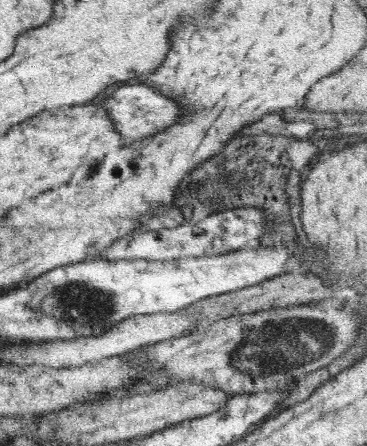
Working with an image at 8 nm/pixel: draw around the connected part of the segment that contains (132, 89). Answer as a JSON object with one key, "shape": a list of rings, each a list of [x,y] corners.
{"shape":[[[140,80],[133,86],[123,86],[113,92],[113,96],[105,96],[105,108],[109,110],[115,129],[123,135],[123,143],[133,144],[139,138],[145,138],[151,134],[157,134],[161,130],[165,130],[167,126],[173,126],[175,122],[179,122],[181,114],[187,112],[187,109],[181,109],[178,101],[165,96],[157,89],[145,85]]]}

